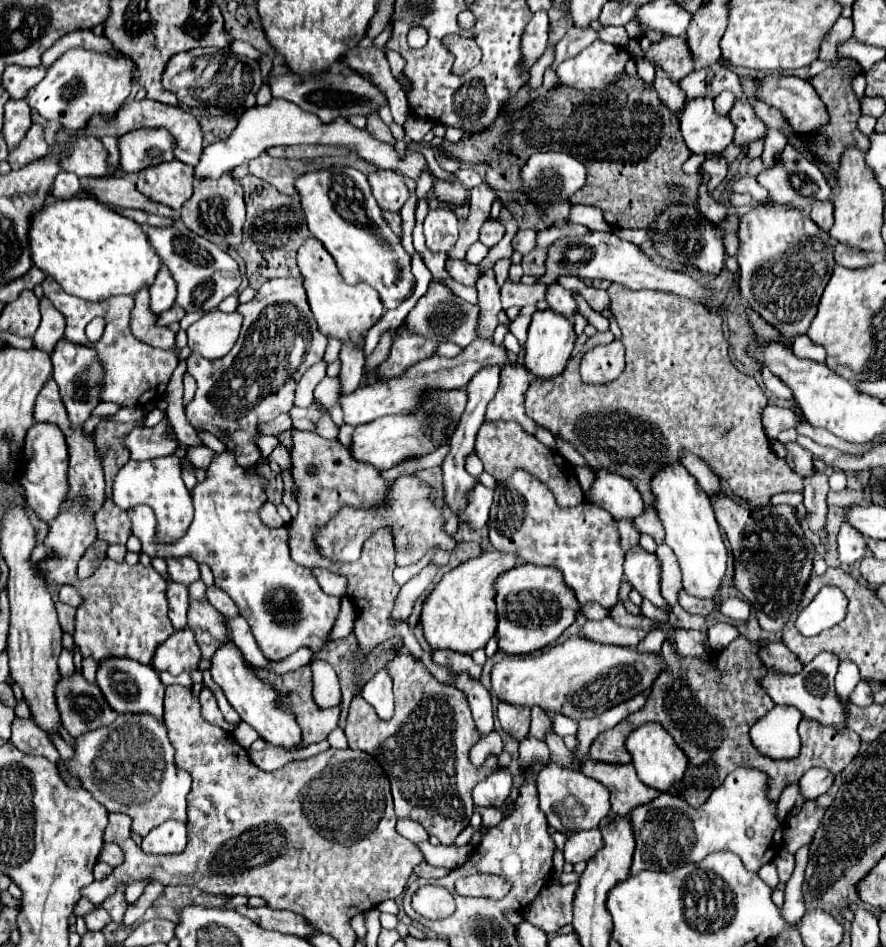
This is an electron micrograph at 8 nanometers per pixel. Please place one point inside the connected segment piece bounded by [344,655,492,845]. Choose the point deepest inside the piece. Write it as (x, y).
(424, 748)

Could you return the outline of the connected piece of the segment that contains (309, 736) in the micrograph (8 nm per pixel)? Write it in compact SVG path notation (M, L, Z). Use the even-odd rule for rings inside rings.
M308 665L284 675L274 675L264 669L258 669L256 673L260 675L260 679L272 683L276 689L284 689L290 693L290 697L286 699L286 707L292 709L298 719L304 747L324 741L328 733L338 727L340 707L322 711L312 699L312 673Z

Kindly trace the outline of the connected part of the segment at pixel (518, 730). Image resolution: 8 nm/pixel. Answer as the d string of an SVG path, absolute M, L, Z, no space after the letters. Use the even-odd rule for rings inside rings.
M498 703L498 719L502 731L506 731L516 741L528 735L530 727L530 709L528 707L512 707L512 703Z

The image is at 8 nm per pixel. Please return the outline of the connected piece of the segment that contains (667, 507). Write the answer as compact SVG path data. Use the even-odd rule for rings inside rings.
M672 463L656 471L652 477L652 493L656 499L658 517L666 529L666 545L672 547L678 557L684 589L694 597L714 599L726 573L728 555L710 505L710 497L682 463Z

